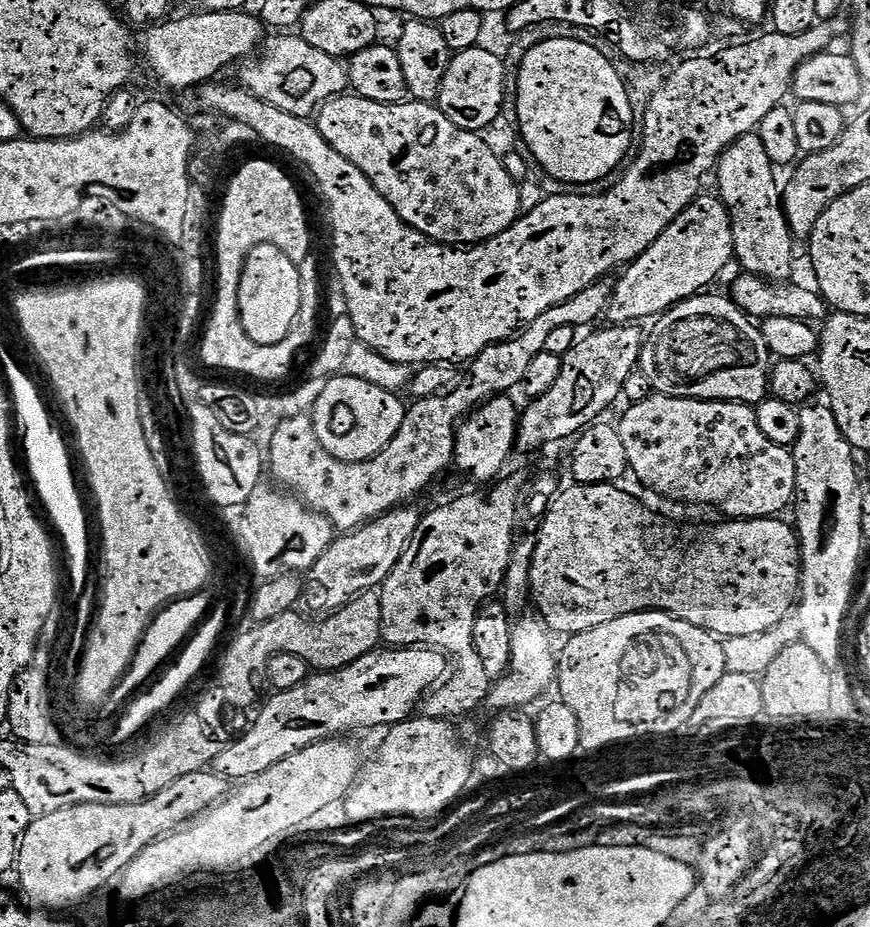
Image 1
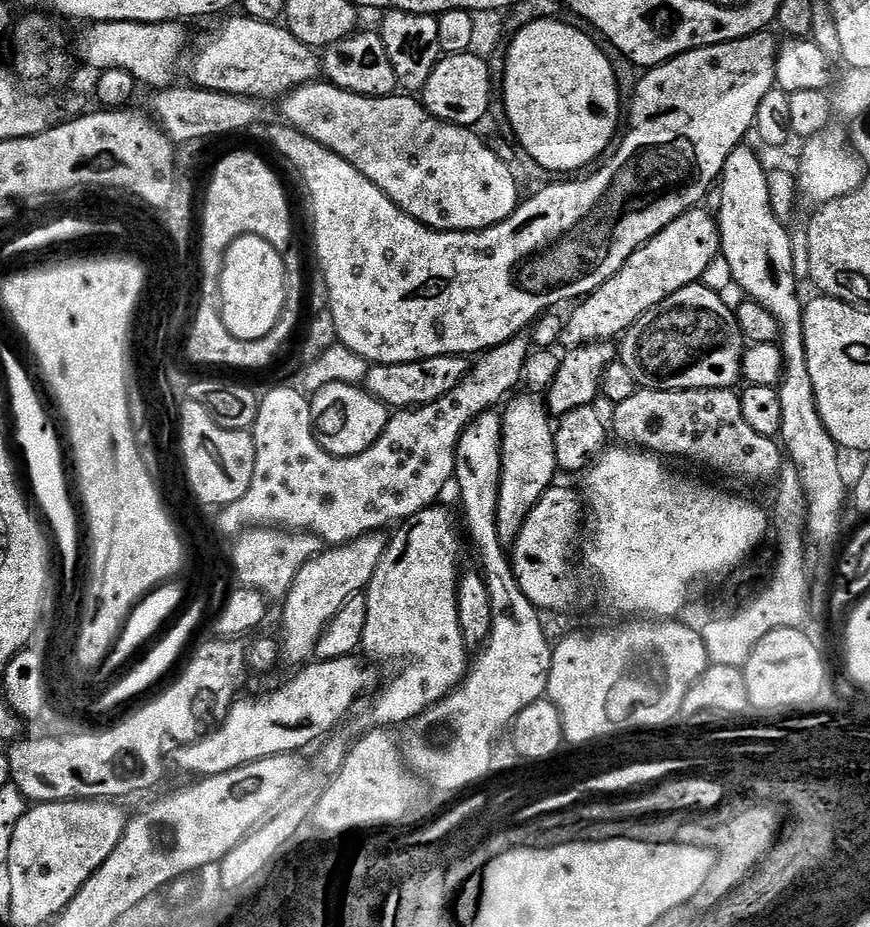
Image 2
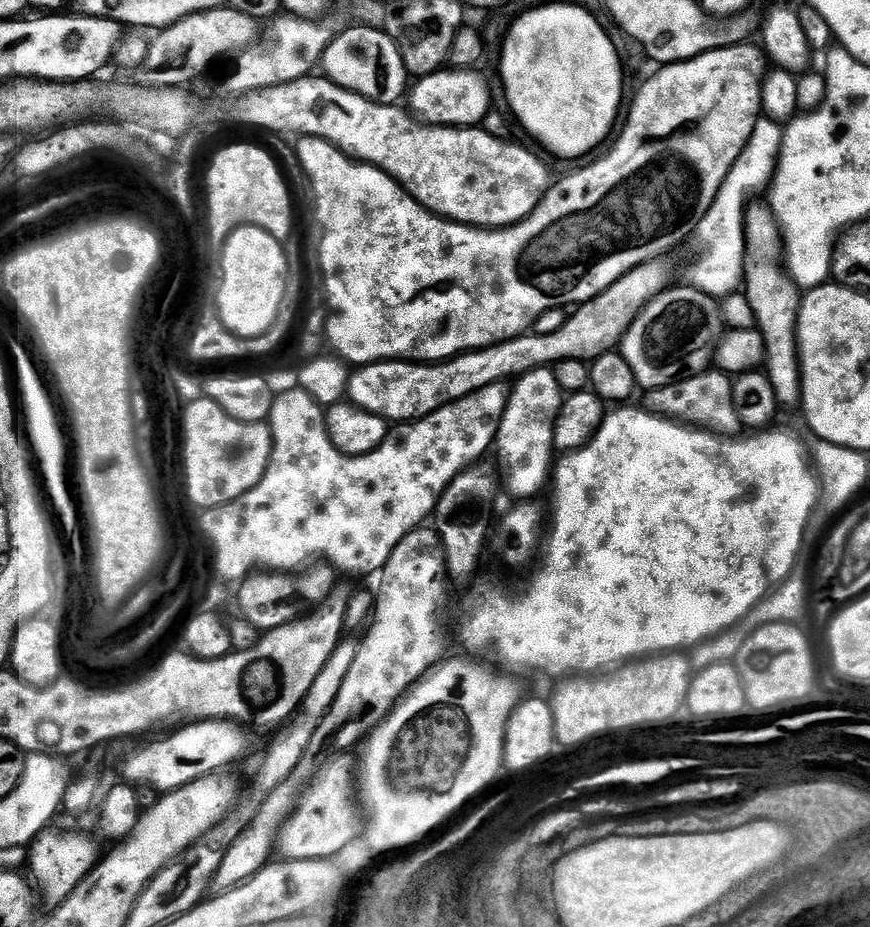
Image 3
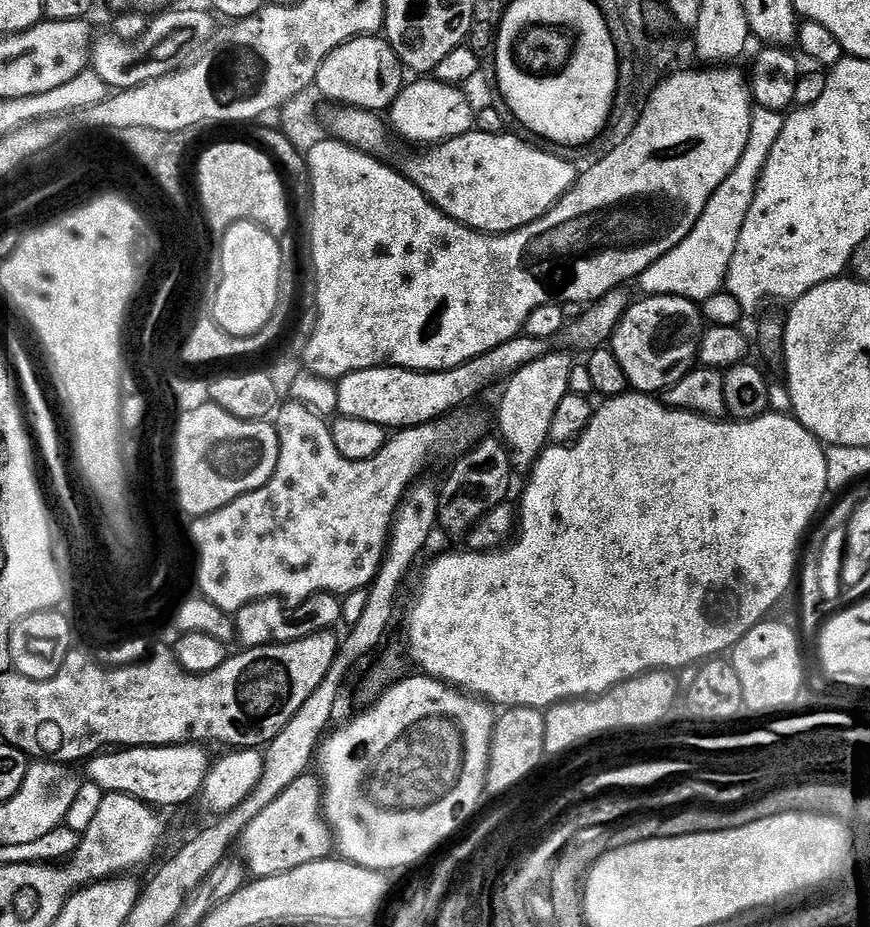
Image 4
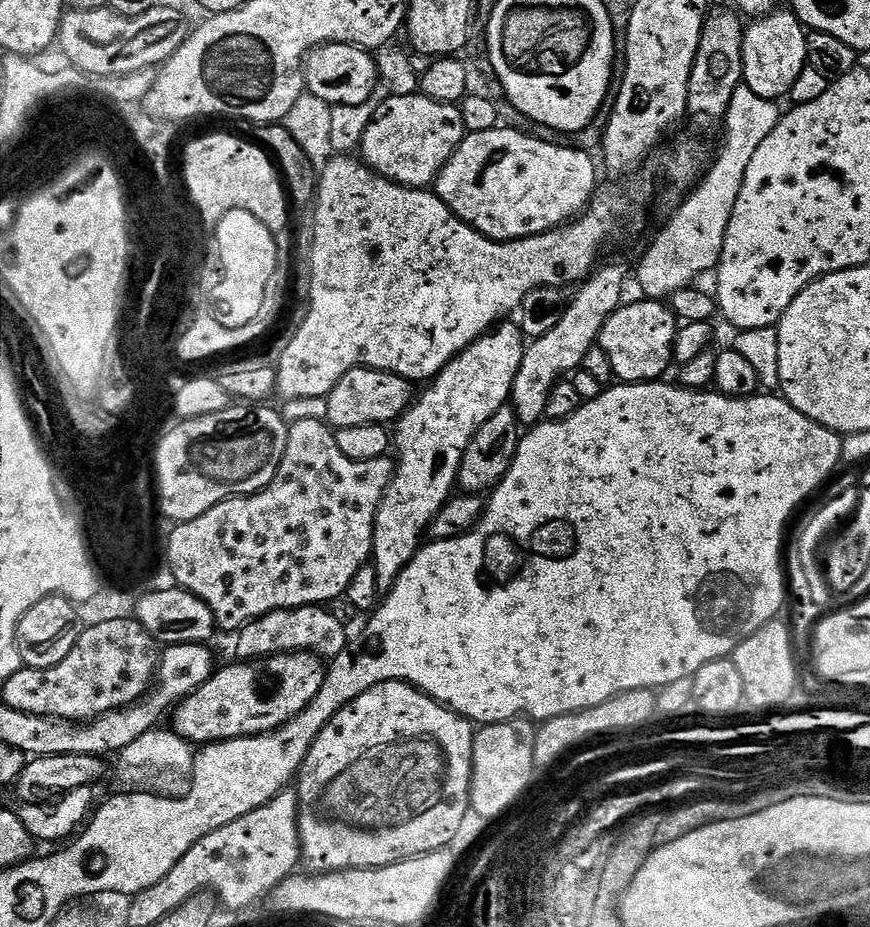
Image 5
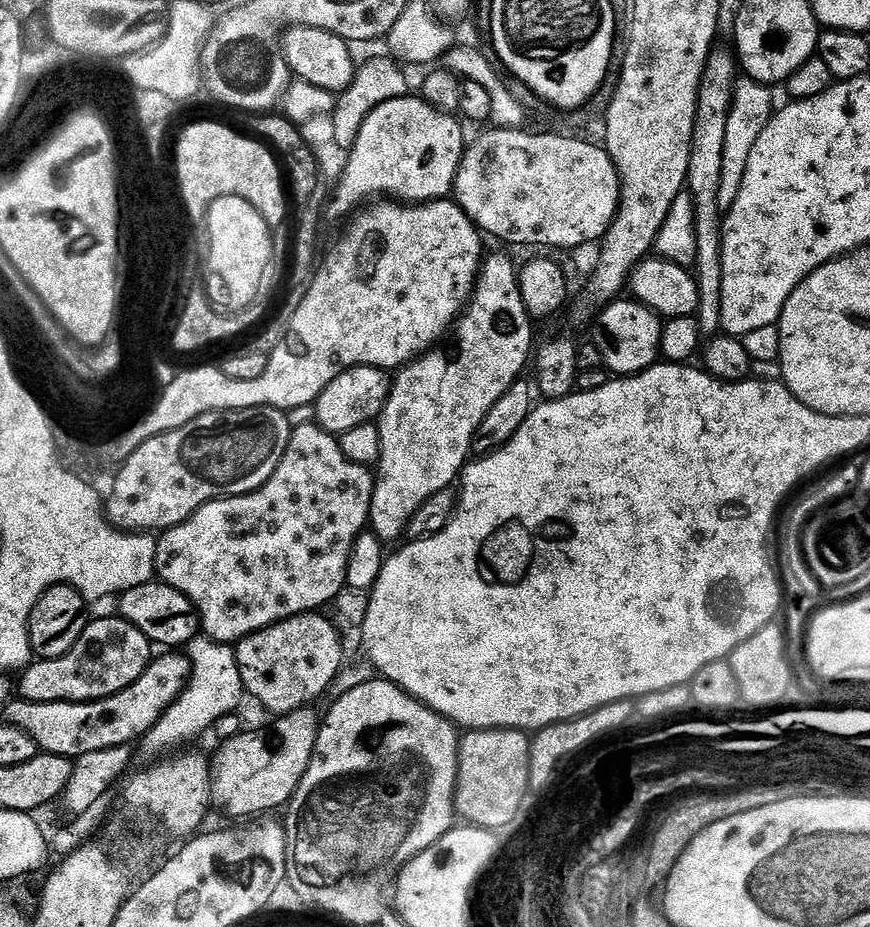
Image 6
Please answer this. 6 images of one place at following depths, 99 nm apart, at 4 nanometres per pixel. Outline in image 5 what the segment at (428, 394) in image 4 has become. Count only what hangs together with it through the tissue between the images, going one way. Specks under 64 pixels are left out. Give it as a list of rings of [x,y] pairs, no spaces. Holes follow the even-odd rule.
[[[352,368],[330,390],[326,397],[327,423],[333,429],[367,424],[391,425],[400,419],[414,399],[413,381],[402,378],[393,372],[383,372],[377,368]]]

